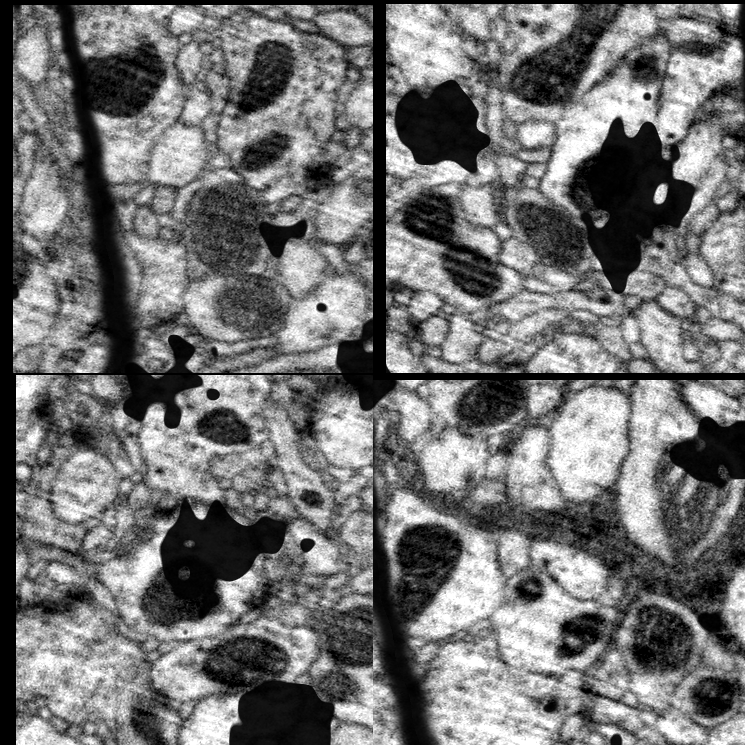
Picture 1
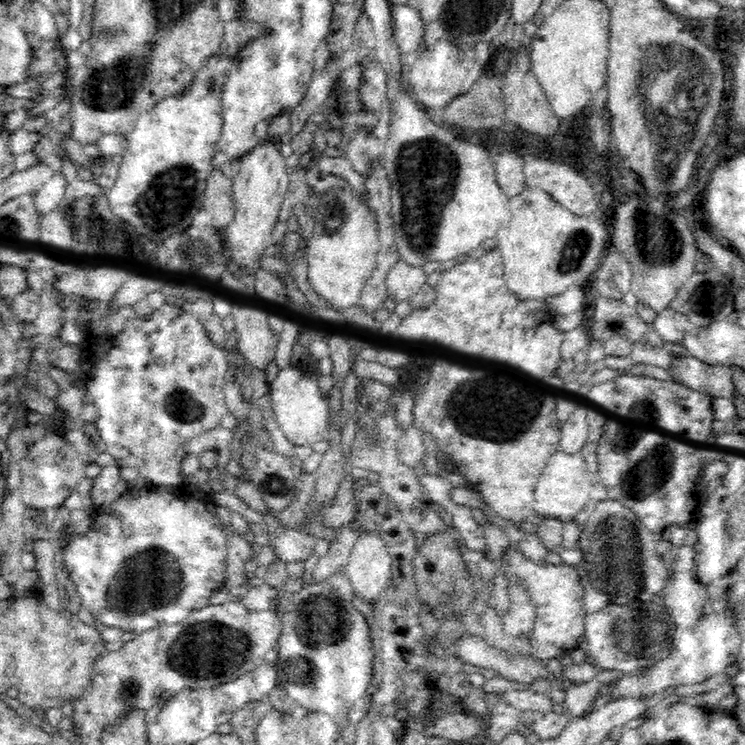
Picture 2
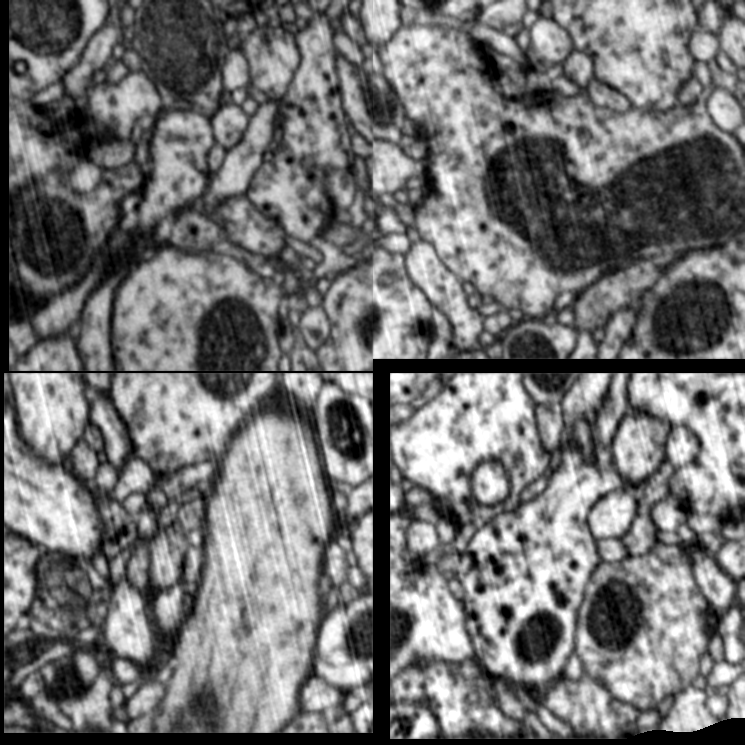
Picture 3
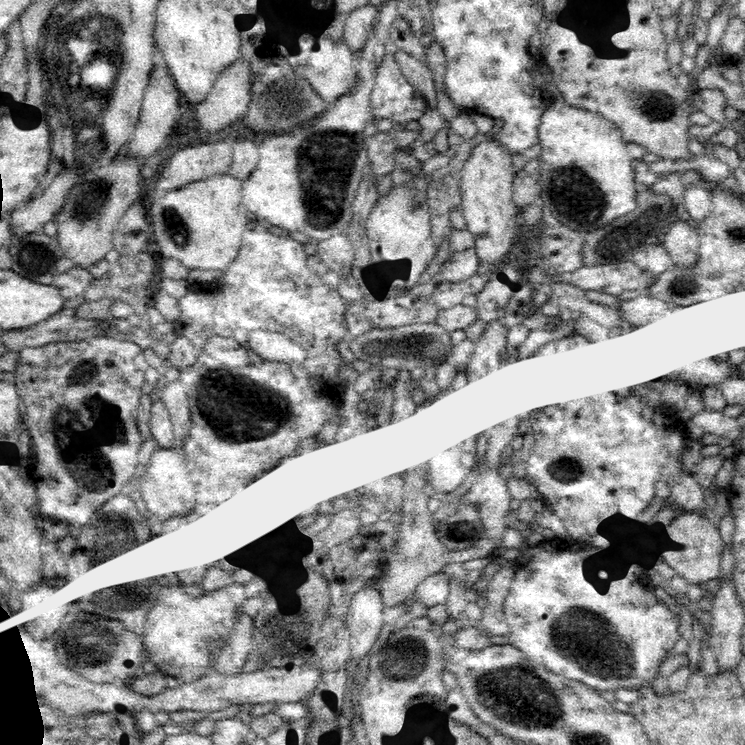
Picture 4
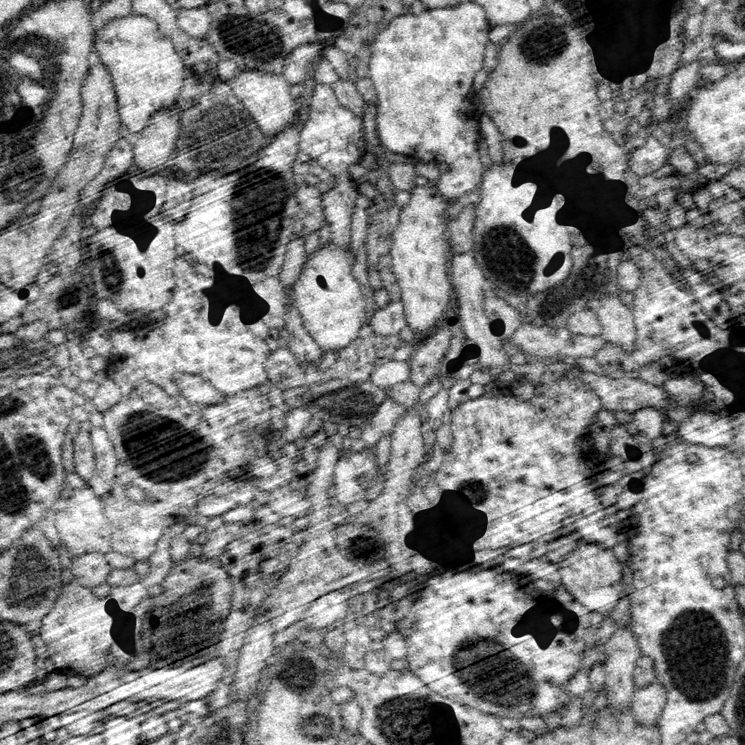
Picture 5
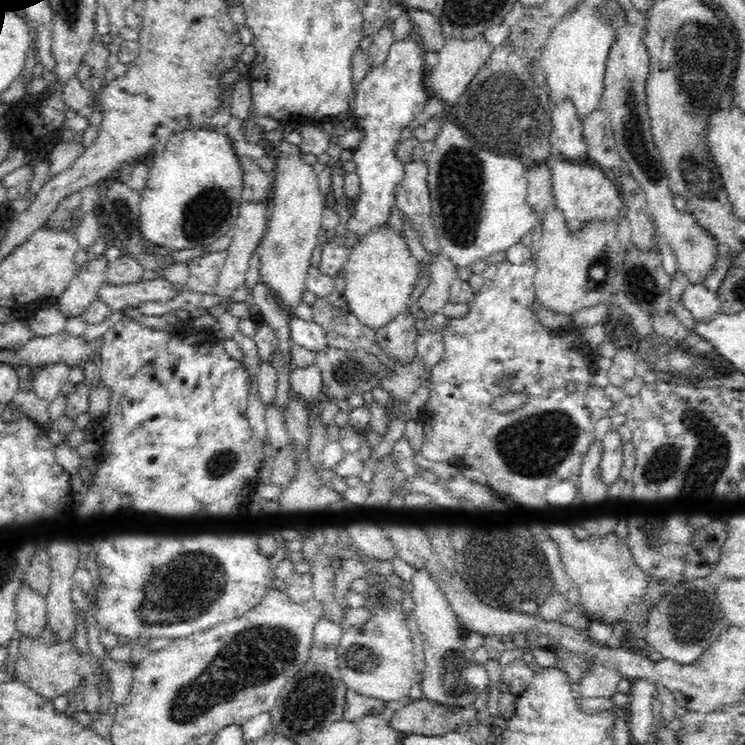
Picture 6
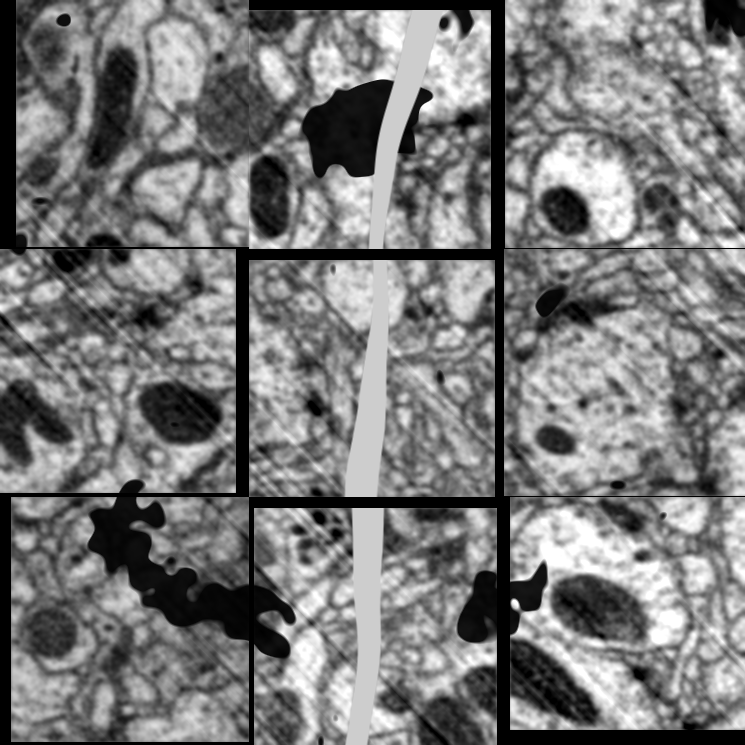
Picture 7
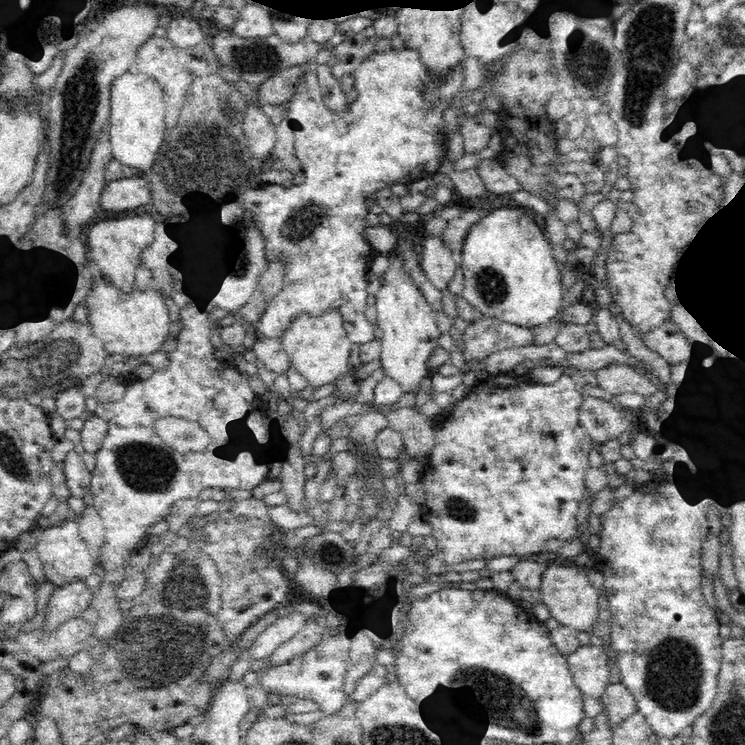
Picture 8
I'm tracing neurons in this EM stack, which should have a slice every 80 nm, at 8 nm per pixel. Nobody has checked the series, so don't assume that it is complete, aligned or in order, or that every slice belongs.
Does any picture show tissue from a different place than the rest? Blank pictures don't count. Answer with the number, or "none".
3

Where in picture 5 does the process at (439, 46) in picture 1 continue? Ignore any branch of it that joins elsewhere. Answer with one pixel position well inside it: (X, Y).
(724, 116)

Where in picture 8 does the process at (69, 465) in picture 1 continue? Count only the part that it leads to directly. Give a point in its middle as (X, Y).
(571, 598)

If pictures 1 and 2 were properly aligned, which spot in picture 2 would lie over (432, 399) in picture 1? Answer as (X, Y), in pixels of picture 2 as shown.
(426, 6)

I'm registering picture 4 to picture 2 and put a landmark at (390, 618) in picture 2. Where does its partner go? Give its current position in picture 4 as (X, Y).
(341, 657)

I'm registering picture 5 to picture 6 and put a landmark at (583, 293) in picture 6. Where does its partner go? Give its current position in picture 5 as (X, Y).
(127, 304)

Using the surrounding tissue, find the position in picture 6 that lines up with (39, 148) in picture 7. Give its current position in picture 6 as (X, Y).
(706, 162)

